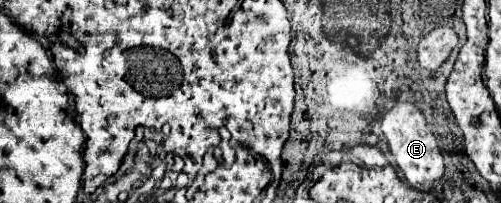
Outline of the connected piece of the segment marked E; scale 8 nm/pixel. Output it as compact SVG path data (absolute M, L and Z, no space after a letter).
M403 101L397 103L393 109L389 109L381 121L383 135L387 137L387 145L403 171L407 183L413 187L417 183L433 183L435 179L441 179L445 173L445 163L443 163L443 151L437 145L437 137L431 133L427 127L427 121L423 113L417 109L417 105Z

